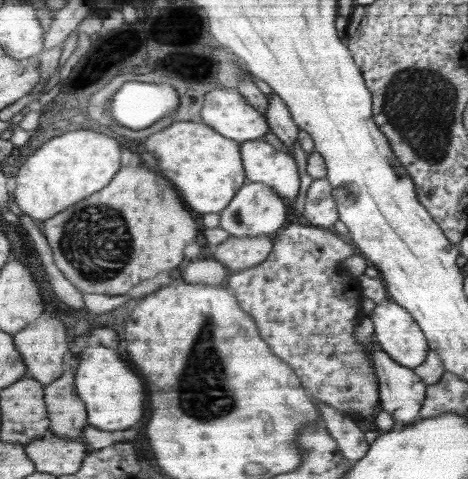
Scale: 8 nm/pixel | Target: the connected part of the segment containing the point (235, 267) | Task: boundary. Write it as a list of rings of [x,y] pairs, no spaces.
[[[268,235],[231,236],[216,248],[214,260],[222,262],[231,272],[241,271],[266,260],[272,247],[273,239]]]

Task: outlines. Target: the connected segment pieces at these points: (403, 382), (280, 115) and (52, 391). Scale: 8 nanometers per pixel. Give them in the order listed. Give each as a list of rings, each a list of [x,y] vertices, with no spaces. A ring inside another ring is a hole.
[[[373,336],[366,340],[368,346],[368,355],[372,359],[376,376],[378,377],[379,385],[379,410],[384,410],[392,416],[396,426],[404,426],[404,424],[412,424],[420,418],[420,409],[422,401],[424,401],[427,385],[422,382],[422,379],[411,368],[406,368],[397,362],[394,362],[384,352]]]
[[[272,93],[267,96],[267,100],[265,118],[269,130],[285,145],[283,151],[292,156],[290,153],[292,153],[294,141],[297,140],[299,129],[290,115],[287,104],[280,96]]]
[[[70,366],[64,376],[47,384],[43,391],[48,416],[51,417],[51,434],[78,440],[82,438],[80,434],[86,426],[86,408],[76,396],[74,374],[76,366]]]

